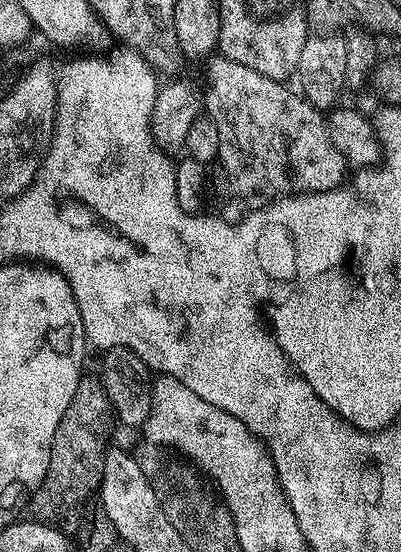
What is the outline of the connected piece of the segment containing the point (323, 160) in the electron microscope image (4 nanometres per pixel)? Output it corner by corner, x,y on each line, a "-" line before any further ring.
214,57
210,63
210,88
204,91
204,111
220,133
220,149
216,160
222,166
222,180
212,195
218,198
221,222
241,223
245,215
252,215
262,207
273,205
278,199
305,197
312,193
336,191
343,186
348,164
346,158
332,145
330,128
323,112
303,99
285,82
269,79
256,69
248,69
231,59

